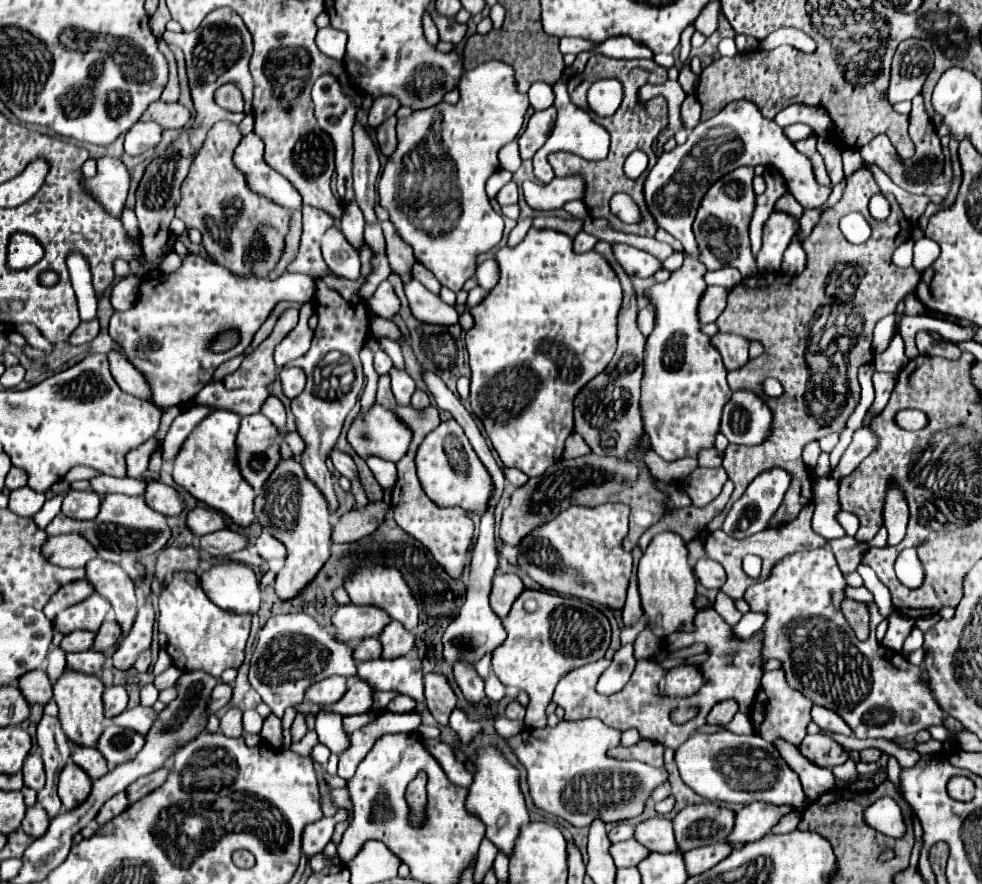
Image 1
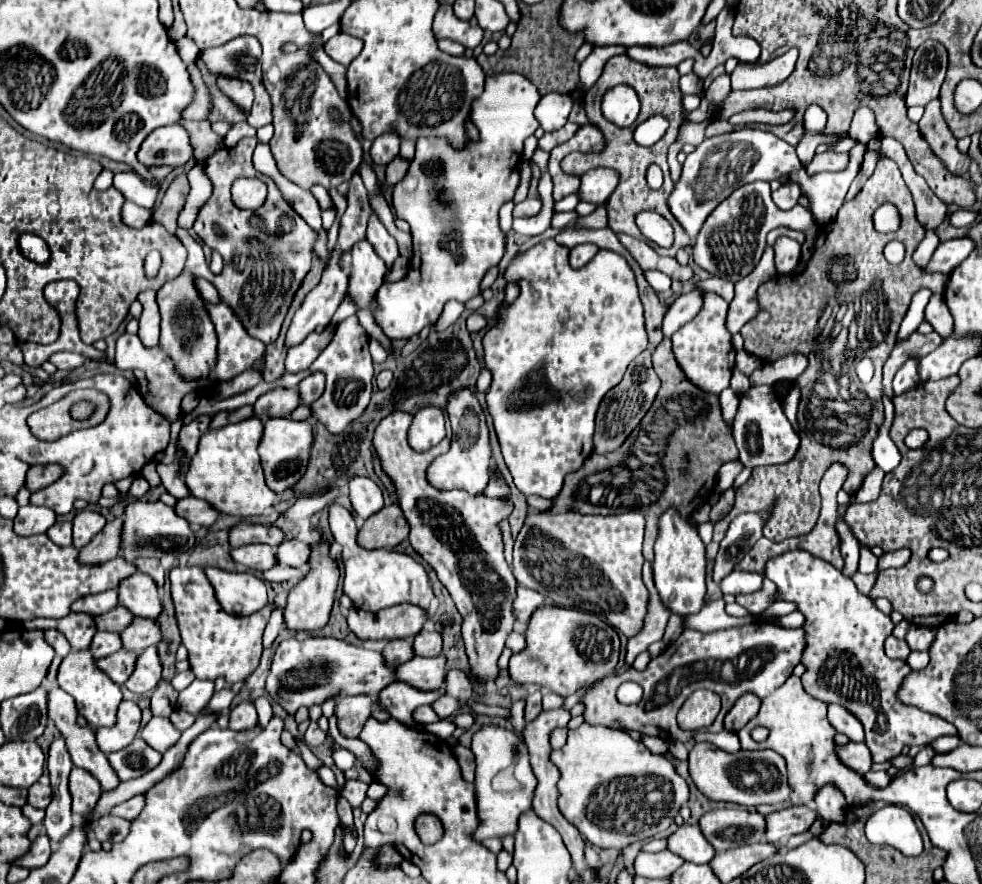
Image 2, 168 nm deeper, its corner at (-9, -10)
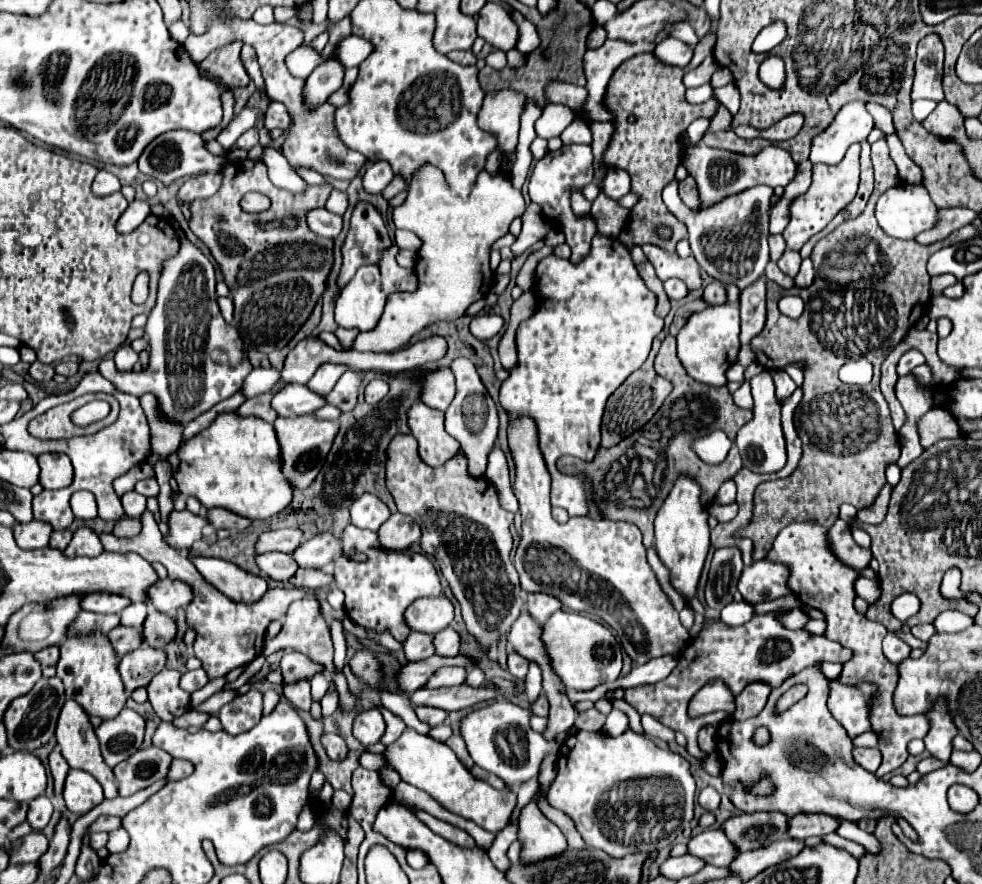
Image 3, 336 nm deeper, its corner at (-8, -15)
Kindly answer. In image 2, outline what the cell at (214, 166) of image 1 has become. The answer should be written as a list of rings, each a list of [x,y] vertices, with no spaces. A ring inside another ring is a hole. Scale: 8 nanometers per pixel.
[[[244,137],[234,147],[222,147],[206,159],[204,173],[212,181],[214,189],[210,199],[200,207],[196,215],[194,233],[210,249],[216,249],[224,259],[222,273],[204,279],[218,287],[220,297],[236,311],[236,315],[240,315],[240,321],[250,331],[250,335],[268,345],[276,341],[288,305],[292,301],[292,293],[296,293],[310,269],[316,231],[308,227],[306,221],[284,201],[274,181],[262,173],[260,179],[268,185],[268,197],[262,207],[258,207],[256,211],[244,211],[230,201],[230,185],[234,183],[234,179],[248,175],[258,177],[258,171],[252,167],[254,147],[256,137]]]

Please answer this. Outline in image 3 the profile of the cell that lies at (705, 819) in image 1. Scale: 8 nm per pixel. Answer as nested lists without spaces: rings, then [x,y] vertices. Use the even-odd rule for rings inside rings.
[[[753,812],[729,818],[723,824],[727,836],[735,840],[739,852],[757,850],[787,836],[787,816],[781,812]]]

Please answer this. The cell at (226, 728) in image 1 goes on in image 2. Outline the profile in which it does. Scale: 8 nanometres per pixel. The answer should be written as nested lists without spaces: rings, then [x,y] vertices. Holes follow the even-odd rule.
[[[248,701],[236,705],[236,707],[230,711],[230,729],[232,729],[232,731],[246,731],[246,729],[256,727],[256,723],[258,723],[256,709],[254,709],[254,705],[248,703]]]

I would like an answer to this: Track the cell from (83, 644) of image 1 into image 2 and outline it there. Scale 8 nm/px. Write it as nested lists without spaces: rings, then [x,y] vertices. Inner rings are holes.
[[[98,631],[90,643],[90,653],[94,655],[94,659],[102,659],[112,655],[114,651],[118,651],[122,647],[120,643],[120,635],[118,633],[106,633],[106,631]]]

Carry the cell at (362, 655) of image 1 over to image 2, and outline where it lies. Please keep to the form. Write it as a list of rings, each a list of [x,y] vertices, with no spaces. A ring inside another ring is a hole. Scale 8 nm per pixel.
[[[408,639],[388,641],[386,647],[382,649],[382,657],[388,667],[398,667],[400,663],[406,663],[408,659],[414,657],[412,655],[412,641],[408,641]]]

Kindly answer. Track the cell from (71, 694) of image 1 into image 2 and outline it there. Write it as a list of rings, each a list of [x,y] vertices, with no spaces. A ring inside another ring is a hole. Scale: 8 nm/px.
[[[88,649],[80,651],[80,653],[70,651],[64,657],[64,661],[58,669],[58,685],[74,697],[76,709],[88,721],[88,725],[98,729],[98,727],[112,727],[116,723],[116,709],[122,701],[122,691],[116,683],[112,683],[108,679],[108,675],[102,675],[102,671],[98,671],[92,655],[88,655]]]

